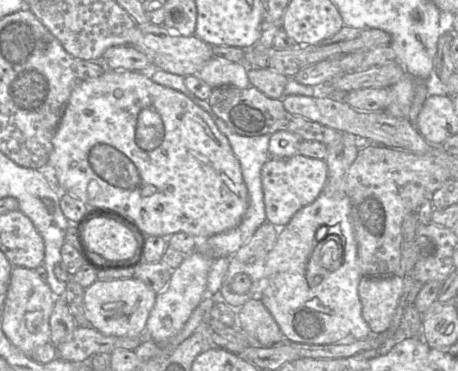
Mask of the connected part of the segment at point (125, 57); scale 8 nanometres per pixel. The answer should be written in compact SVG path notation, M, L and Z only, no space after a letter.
M131 45L112 46L105 50L101 61L109 70L113 71L142 71L151 78L157 70L146 55Z

